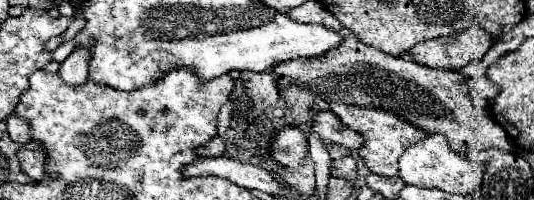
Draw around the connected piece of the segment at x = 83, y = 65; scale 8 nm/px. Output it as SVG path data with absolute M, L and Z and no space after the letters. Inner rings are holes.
M74 49L58 69L62 81L66 85L84 85L88 81L88 59L90 55L84 49Z

